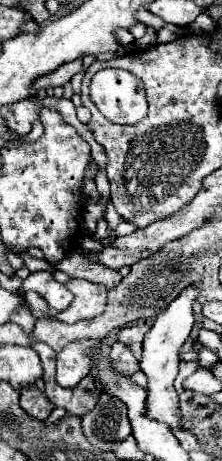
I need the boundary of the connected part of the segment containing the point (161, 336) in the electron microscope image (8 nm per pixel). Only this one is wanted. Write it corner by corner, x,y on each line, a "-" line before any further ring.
188,286
180,292
178,298
174,298
166,310
162,310
156,320
154,326
150,328
150,332
144,338
144,352
142,352
142,360
140,360
140,370
146,374
148,378
148,416
166,422
170,428
182,428
182,414
178,408
178,394
174,390
174,380
178,376
178,364
180,364
180,348
186,342
186,338
192,332
194,326
194,312
192,312
192,304
198,298
200,288
196,286

